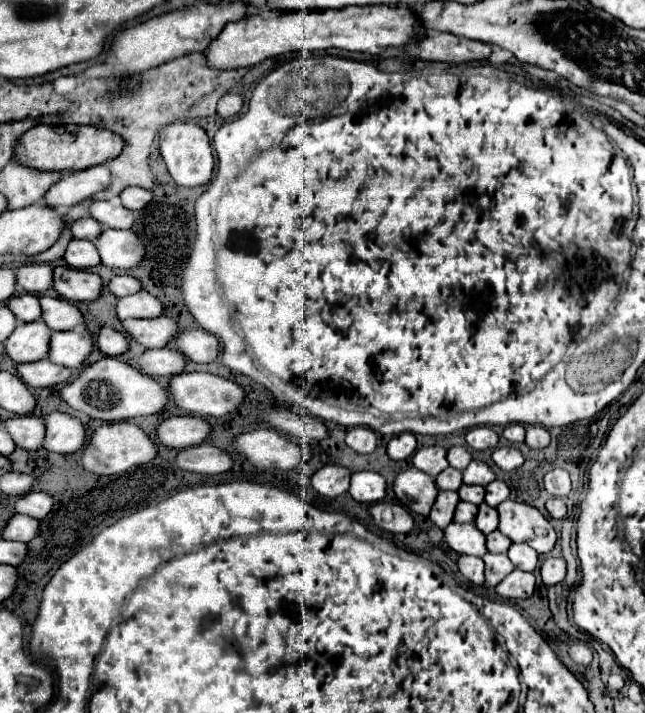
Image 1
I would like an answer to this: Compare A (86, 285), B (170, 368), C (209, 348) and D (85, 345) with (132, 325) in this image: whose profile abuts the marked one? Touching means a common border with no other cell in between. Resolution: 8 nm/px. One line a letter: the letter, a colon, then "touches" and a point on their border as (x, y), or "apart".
A: apart
B: touches (156, 348)
C: touches (175, 335)
D: apart

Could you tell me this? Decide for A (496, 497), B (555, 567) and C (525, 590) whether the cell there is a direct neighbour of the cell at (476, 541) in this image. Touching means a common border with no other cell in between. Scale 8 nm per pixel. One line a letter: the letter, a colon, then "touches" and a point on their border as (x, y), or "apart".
A: apart
B: apart
C: apart

